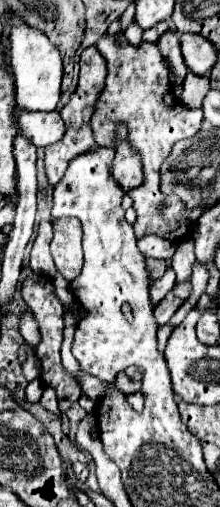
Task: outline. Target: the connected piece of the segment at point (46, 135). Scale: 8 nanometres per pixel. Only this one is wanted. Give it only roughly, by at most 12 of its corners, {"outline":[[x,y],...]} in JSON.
{"outline":[[18,110],[18,134],[36,148],[62,138],[58,112]]}

